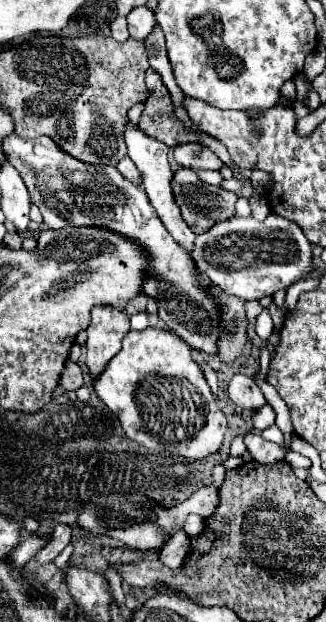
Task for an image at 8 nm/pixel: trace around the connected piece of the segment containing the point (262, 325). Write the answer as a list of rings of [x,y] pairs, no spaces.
[[[263,308],[263,312],[257,316],[257,326],[255,326],[255,332],[261,340],[267,340],[273,332],[273,320],[271,320],[271,314],[267,308]]]

